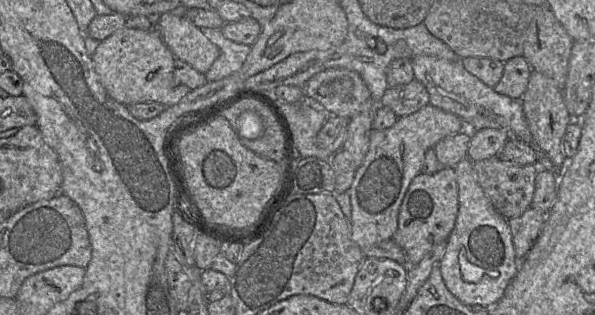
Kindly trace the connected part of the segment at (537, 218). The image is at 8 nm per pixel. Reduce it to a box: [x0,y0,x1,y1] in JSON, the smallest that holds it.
[508,206,546,261]

